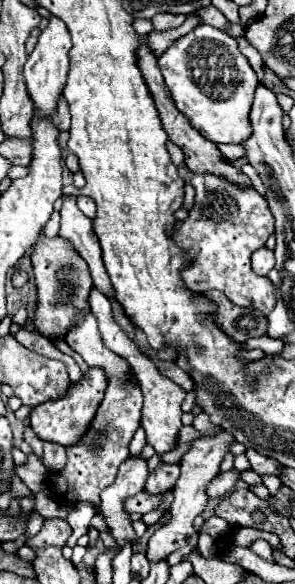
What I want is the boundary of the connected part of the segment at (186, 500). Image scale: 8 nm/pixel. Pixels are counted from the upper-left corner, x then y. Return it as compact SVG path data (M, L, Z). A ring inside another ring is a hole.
M199 414L195 416L195 422L193 426L203 432L203 438L195 440L191 444L191 450L185 454L183 458L183 464L181 464L181 476L173 488L175 492L175 500L169 508L169 520L155 530L155 534L149 538L149 544L147 544L147 560L151 564L155 562L161 562L161 560L167 560L169 554L173 554L175 550L183 548L185 544L197 544L197 532L193 528L193 520L197 514L203 512L205 504L207 504L207 494L205 494L205 486L219 474L219 464L223 460L223 456L229 452L229 444L233 442L233 436L223 432L219 426L213 426L209 422L209 416L207 414Z

